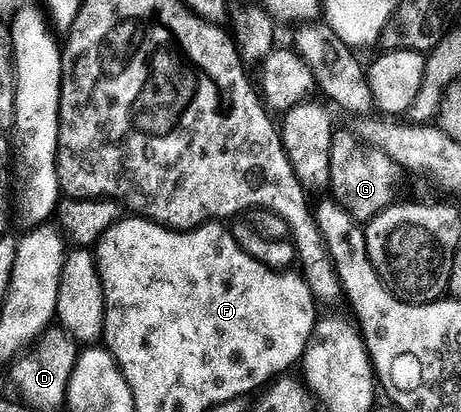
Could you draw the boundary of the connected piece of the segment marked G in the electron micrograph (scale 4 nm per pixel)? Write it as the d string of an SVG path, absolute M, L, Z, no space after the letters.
M338 130L331 141L331 181L329 191L337 204L352 219L362 225L368 225L376 215L398 202L397 194L407 178L406 172L387 153L367 145L352 130Z

